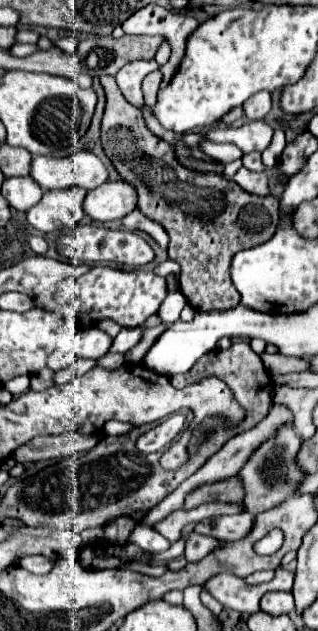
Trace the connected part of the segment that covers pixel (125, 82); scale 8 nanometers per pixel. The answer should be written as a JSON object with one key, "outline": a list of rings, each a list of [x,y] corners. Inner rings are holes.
{"outline":[[[138,60],[138,62],[130,62],[126,64],[118,74],[116,74],[116,82],[122,90],[122,94],[126,96],[126,100],[136,106],[136,108],[144,108],[144,98],[142,98],[142,80],[146,74],[150,74],[152,70],[158,70],[156,60]]]}

